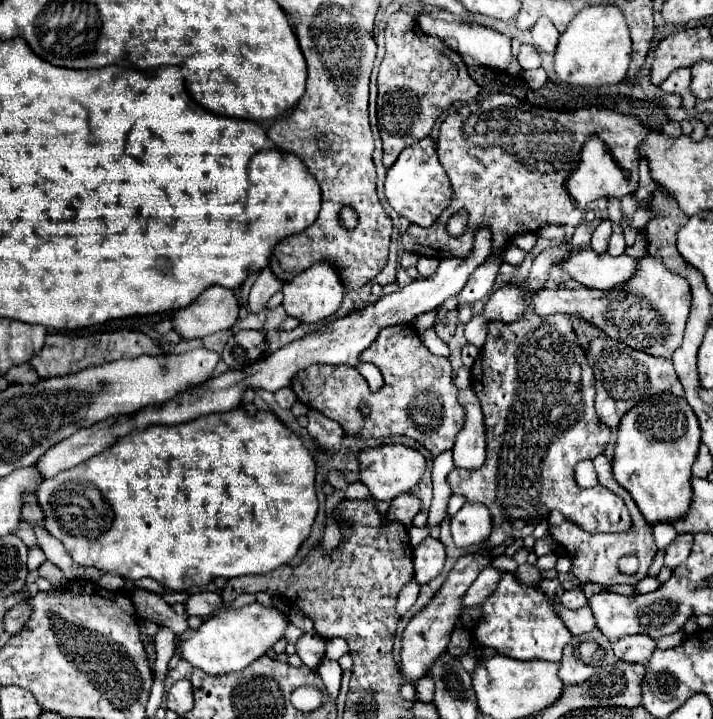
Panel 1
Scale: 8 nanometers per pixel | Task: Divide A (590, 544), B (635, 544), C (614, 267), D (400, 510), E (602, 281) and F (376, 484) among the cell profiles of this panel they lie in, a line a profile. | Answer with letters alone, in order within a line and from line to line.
A B
C E
D
F

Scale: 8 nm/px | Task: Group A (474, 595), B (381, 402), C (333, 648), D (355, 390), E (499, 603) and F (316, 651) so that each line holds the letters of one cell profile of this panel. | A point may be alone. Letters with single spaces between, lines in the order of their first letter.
A
B D
C
E
F

